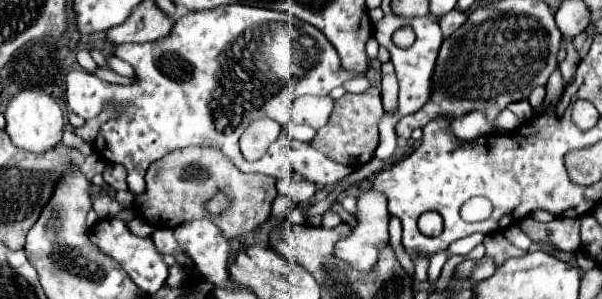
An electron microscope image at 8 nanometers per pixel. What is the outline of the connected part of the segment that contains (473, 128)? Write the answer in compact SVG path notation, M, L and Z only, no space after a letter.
M469 113L455 119L449 127L449 133L453 133L459 139L477 139L481 135L487 135L491 131L489 127L491 125L483 113Z

